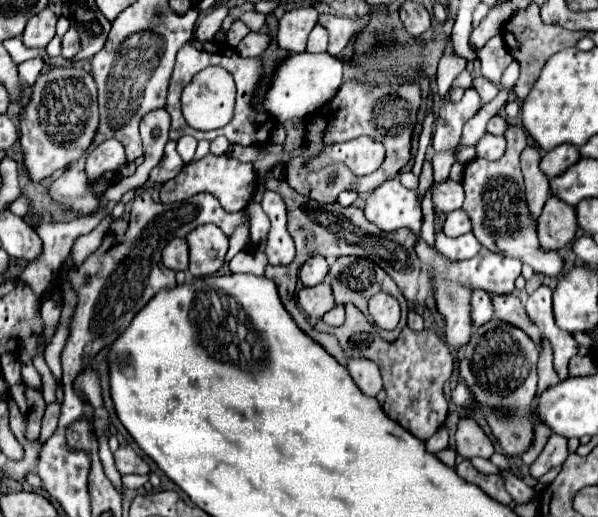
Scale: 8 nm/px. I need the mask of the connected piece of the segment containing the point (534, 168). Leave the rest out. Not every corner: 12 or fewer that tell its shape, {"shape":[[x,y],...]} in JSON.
{"shape":[[534,146],[522,152],[526,206],[536,220],[550,198],[540,154]]}

